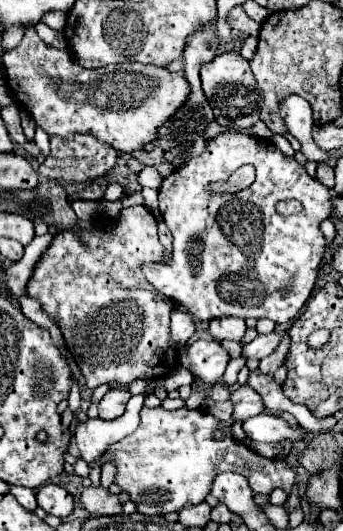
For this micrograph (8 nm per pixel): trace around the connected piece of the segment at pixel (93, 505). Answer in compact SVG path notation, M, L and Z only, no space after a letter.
M88 487L82 491L80 501L90 515L120 515L122 501L104 487Z

